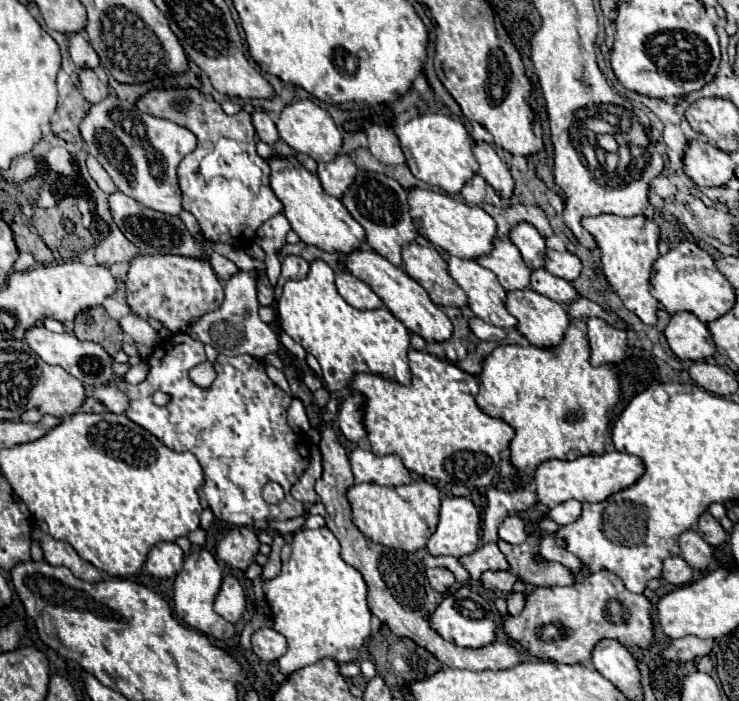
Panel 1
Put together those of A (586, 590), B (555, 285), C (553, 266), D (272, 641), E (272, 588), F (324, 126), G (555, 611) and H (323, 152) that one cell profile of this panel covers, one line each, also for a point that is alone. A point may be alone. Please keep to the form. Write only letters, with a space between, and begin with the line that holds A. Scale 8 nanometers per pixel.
A G
B
C
D
E
F H

